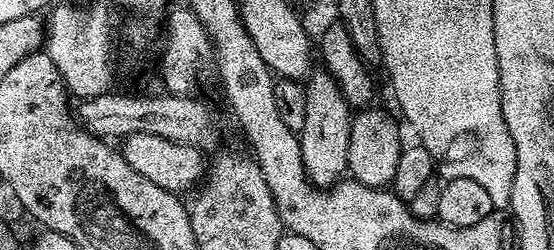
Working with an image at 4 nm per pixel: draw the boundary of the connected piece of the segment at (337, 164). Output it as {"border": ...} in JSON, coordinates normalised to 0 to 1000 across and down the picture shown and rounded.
{"border":[[[574,272],[560,296],[549,344],[549,512],[538,540],[545,652],[552,676],[552,708],[581,752],[594,752],[626,692],[628,560],[632,556],[632,492],[635,428],[621,400],[621,368],[614,368],[614,336],[599,320],[587,272]]]}

